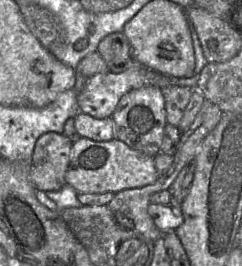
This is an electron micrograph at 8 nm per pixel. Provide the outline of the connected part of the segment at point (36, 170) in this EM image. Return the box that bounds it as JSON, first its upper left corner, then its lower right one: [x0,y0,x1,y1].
[29,132,73,191]

